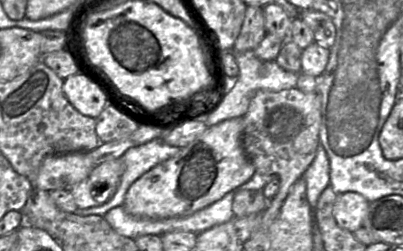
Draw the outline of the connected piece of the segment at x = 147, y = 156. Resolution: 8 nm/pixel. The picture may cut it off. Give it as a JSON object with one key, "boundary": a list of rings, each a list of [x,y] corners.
{"boundary":[[[154,139],[140,146],[128,149],[120,159],[125,166],[120,184],[114,196],[104,205],[77,209],[80,215],[104,216],[112,208],[122,206],[129,187],[143,174],[156,165],[174,157],[180,148],[167,145],[163,139]]]}

